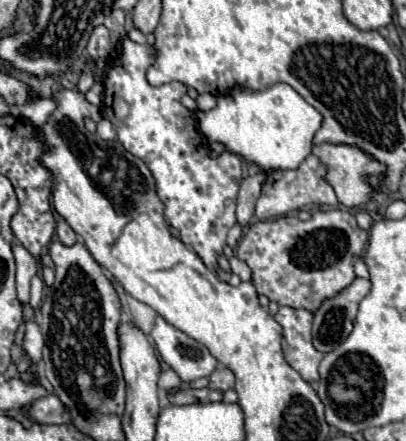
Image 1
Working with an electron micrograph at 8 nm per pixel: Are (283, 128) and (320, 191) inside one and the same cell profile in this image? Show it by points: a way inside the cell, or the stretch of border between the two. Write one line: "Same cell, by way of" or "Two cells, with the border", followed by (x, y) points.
Two cells, with the border (267, 173), (273, 172), (274, 170), (297, 170), (297, 167), (300, 167), (301, 163), (304, 162), (304, 160), (306, 160), (308, 156), (311, 155)

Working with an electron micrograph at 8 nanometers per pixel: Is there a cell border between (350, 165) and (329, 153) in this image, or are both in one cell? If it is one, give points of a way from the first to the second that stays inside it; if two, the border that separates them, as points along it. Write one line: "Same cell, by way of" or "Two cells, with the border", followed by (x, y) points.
Same cell, by way of (339, 160)

